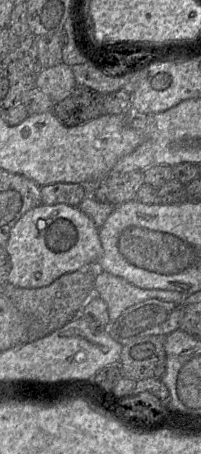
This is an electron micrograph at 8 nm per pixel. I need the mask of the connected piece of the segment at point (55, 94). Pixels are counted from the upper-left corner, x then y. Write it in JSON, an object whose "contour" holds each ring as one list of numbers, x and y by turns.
{"contour":[[60,63,43,68,36,78,36,87,54,103,65,99,75,88,76,81,70,66]]}

